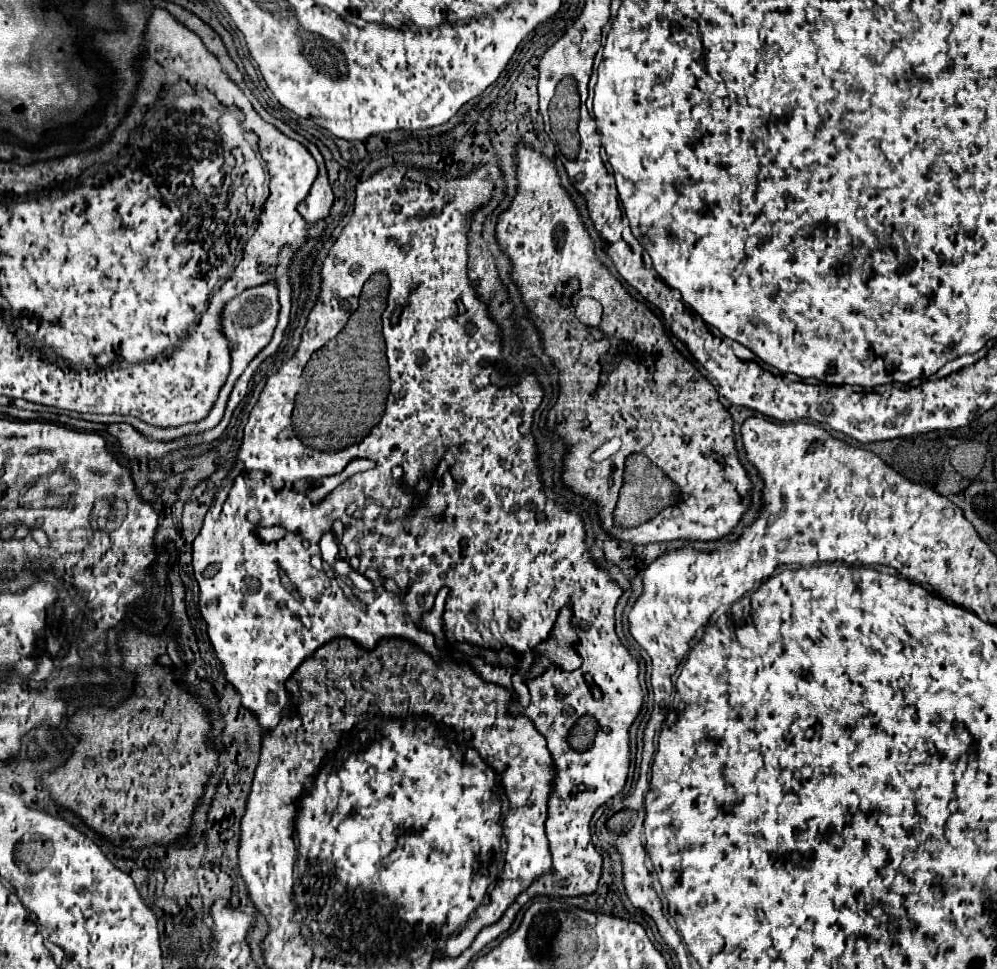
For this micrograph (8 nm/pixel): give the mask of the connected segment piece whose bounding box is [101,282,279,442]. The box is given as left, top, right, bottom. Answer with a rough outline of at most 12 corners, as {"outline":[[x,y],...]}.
{"outline":[[275,282],[247,288],[223,308],[233,364],[209,418],[181,428],[125,422],[155,442],[215,428],[247,364],[271,342],[279,318]]}

